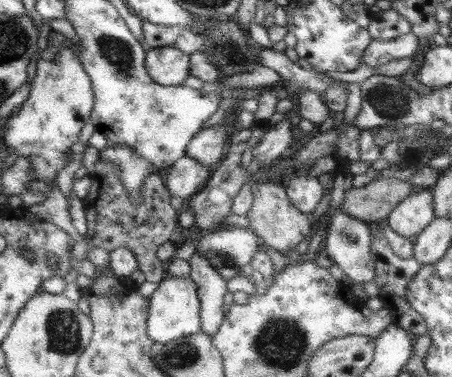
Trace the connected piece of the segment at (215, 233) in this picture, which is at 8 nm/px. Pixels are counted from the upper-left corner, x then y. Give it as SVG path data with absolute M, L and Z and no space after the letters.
M248 229L201 230L196 232L195 252L204 257L225 281L230 280L237 270L248 264L252 255L260 249L260 240Z

